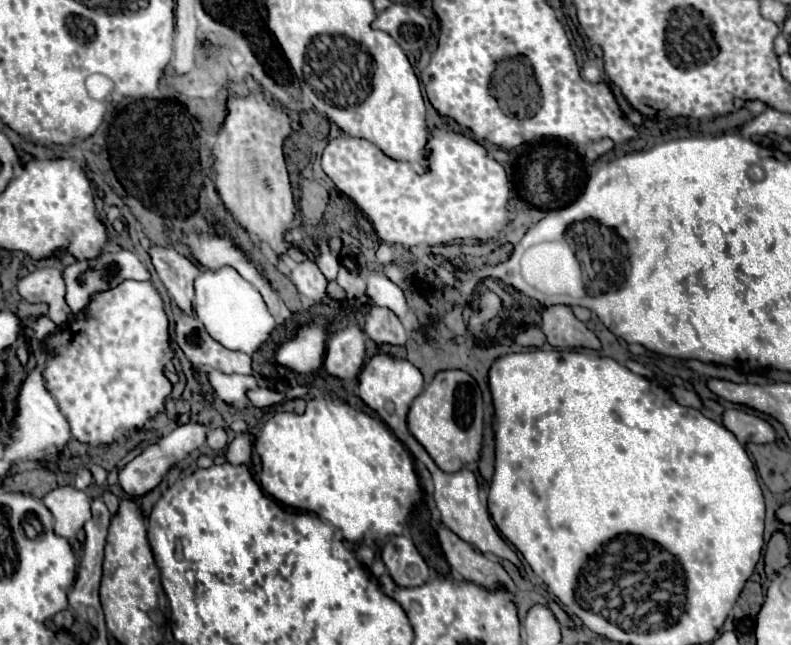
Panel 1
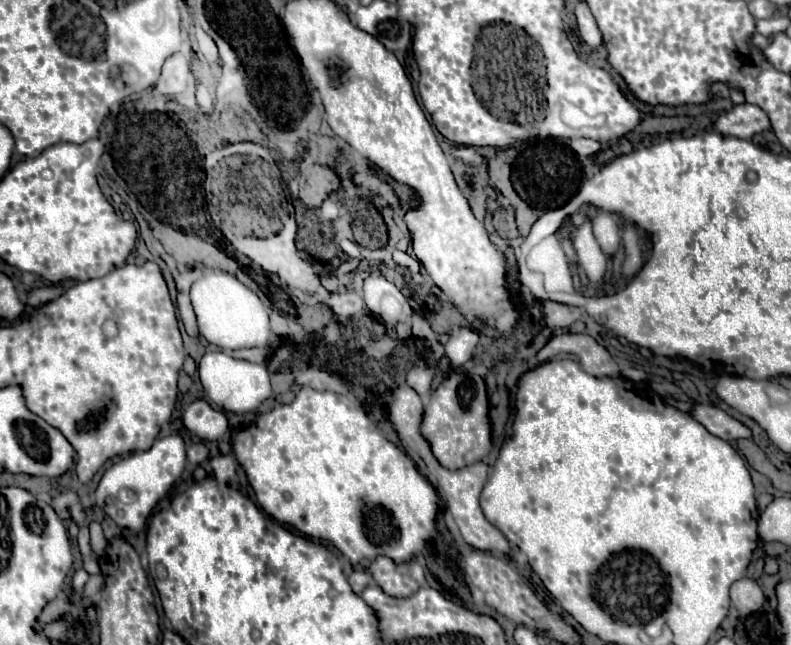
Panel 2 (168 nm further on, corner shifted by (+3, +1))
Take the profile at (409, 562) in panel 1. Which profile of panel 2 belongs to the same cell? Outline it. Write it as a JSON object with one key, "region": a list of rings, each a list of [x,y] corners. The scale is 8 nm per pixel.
{"region":[[[378,555],[370,565],[370,573],[382,591],[392,597],[408,597],[426,585],[418,557],[408,563],[396,563],[386,555]]]}

